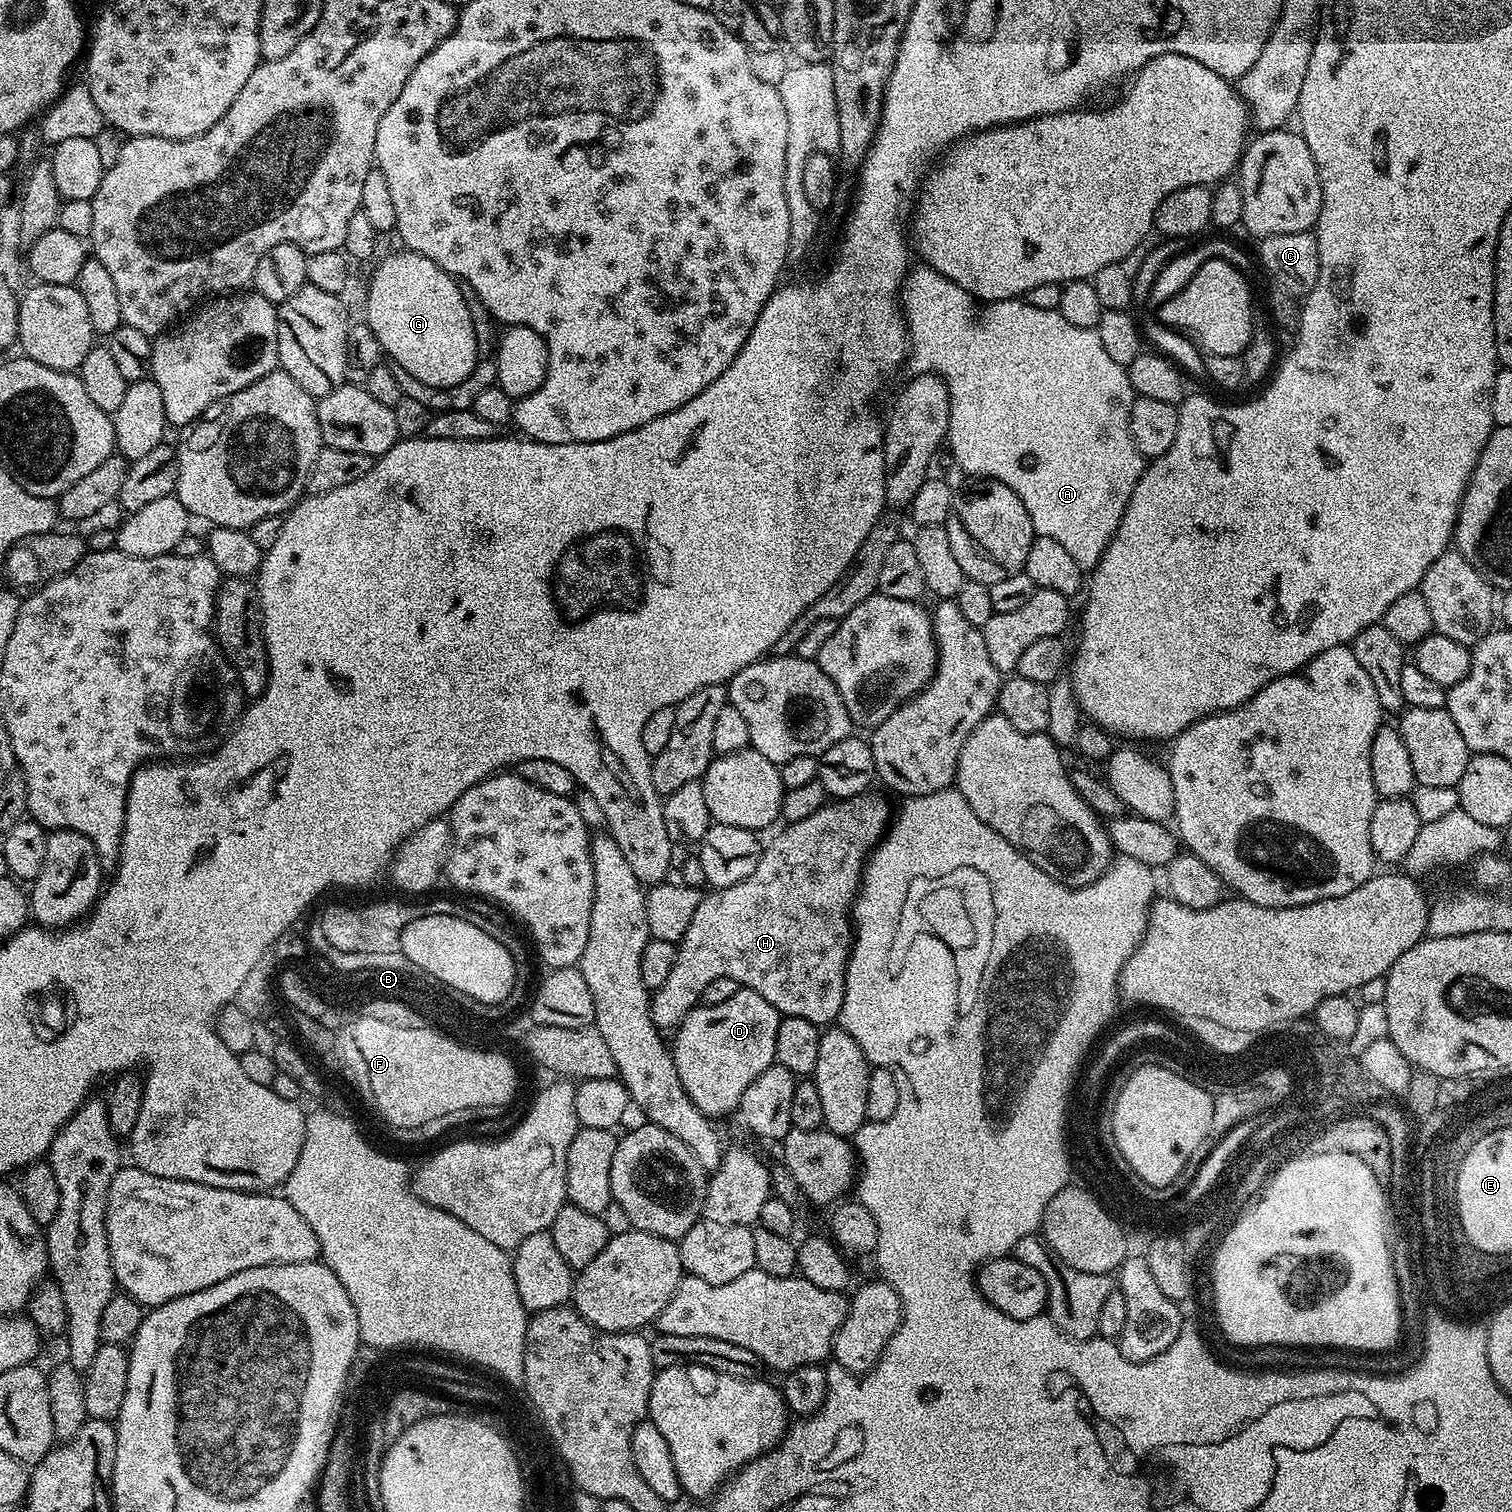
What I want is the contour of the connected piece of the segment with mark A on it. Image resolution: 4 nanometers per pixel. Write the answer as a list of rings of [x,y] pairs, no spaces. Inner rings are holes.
[[[927,266],[919,267],[913,267],[909,271],[904,277],[904,285],[900,288],[900,307],[904,313],[904,323],[908,325],[906,368],[909,368],[912,376],[933,372],[946,382],[950,394],[950,426],[946,448],[952,451],[957,466],[962,471],[969,472],[969,477],[1000,480],[1006,486],[1010,486],[1010,490],[1014,490],[1014,494],[1022,498],[1032,519],[1036,536],[1054,538],[1054,542],[1059,542],[1074,558],[1074,562],[1078,562],[1081,570],[1095,568],[1112,540],[1112,535],[1118,530],[1122,514],[1130,502],[1130,494],[1146,467],[1146,457],[1134,446],[1128,429],[1134,393],[1125,365],[1114,362],[1114,358],[1106,354],[1102,347],[1102,338],[1098,338],[1095,328],[1073,326],[1071,322],[1066,322],[1066,318],[1062,318],[1058,310],[1038,309],[1028,304],[1027,299],[1017,298],[985,303],[981,307],[984,309],[976,316],[977,301],[966,290],[962,290],[962,286],[950,282],[950,278],[938,274],[938,270]]]

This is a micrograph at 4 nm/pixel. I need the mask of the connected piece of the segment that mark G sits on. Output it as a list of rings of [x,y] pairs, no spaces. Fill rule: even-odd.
[[[395,250],[379,261],[380,265],[372,272],[372,281],[367,281],[369,316],[367,324],[374,330],[374,338],[382,346],[385,357],[391,363],[402,366],[406,374],[414,374],[425,388],[443,390],[458,386],[474,370],[478,359],[474,322],[462,298],[462,290],[456,277],[442,270],[430,258],[417,252]]]

